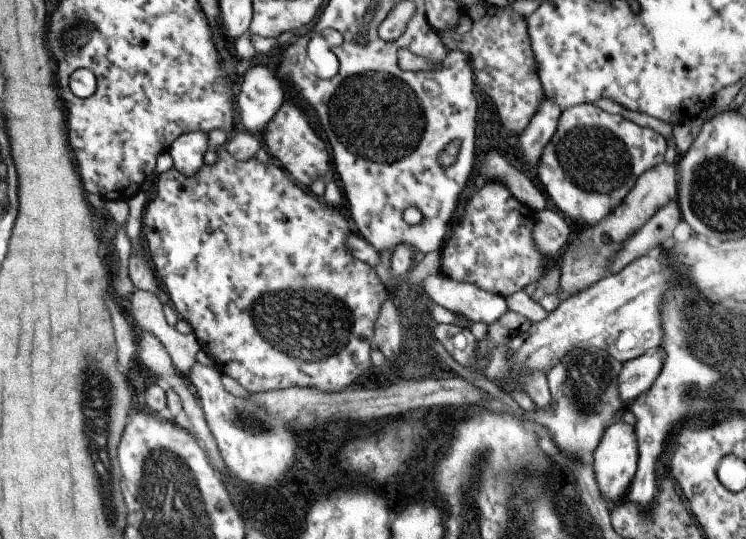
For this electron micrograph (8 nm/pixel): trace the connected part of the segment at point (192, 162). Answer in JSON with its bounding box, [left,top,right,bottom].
[169,130,211,176]

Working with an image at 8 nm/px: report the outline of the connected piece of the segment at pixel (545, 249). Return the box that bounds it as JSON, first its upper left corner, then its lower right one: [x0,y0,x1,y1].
[533,208,571,261]

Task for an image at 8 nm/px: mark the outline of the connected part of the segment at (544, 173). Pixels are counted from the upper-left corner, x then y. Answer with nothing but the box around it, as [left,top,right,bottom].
[534,104,666,226]

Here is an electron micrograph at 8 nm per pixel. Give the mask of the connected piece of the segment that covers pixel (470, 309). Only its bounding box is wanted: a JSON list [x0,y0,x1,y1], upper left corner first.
[421,276,508,325]

